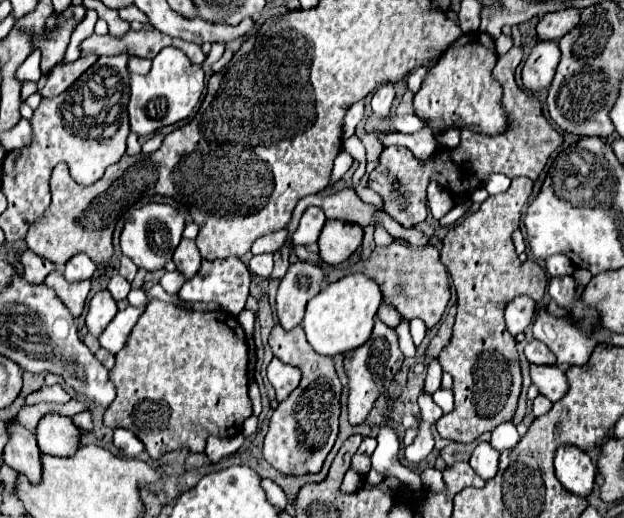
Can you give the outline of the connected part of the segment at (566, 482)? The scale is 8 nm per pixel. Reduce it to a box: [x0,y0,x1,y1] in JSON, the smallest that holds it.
[554,446,596,498]

